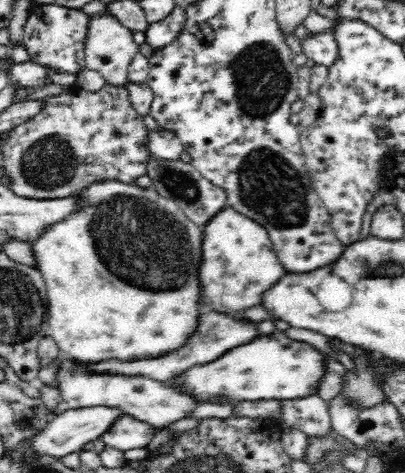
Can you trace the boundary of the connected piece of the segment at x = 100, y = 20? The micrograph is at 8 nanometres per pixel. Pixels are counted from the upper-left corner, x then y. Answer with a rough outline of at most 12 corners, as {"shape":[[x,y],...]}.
{"shape":[[91,17],[85,67],[114,85],[127,82],[139,53],[131,29]]}

